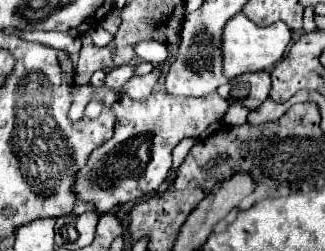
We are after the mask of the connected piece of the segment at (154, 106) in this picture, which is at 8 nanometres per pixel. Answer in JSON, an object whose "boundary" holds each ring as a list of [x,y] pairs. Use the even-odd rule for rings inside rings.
{"boundary":[[[164,91],[152,93],[144,101],[118,97],[110,107],[116,115],[112,139],[92,151],[88,163],[76,173],[72,193],[78,201],[92,203],[94,211],[108,213],[116,205],[136,201],[154,193],[172,167],[172,149],[184,137],[198,137],[228,111],[228,101],[218,93],[206,97],[174,97]]]}

